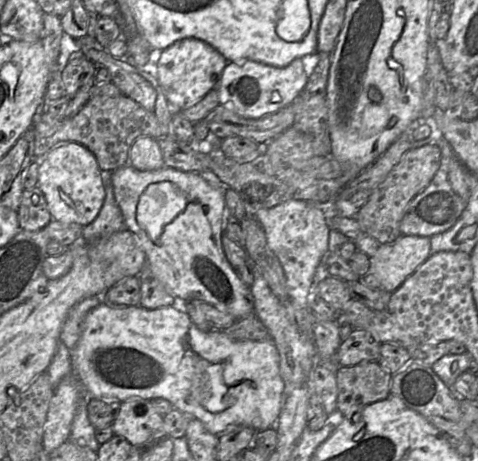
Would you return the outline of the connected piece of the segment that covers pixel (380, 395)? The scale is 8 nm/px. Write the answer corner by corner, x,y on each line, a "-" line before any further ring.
378,361
338,367
337,409
351,420
366,405
388,398
392,375

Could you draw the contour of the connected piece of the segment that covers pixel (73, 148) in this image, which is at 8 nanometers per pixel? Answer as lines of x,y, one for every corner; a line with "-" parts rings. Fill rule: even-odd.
59,142
38,163
37,187
42,191
53,220
65,224
90,224
104,202
103,171
93,153
76,142

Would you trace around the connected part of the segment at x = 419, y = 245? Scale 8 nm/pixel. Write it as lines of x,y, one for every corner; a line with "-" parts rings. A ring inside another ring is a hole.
401,235
391,243
379,245
376,253
369,258
368,273
378,278
380,289
392,293
430,255
430,238

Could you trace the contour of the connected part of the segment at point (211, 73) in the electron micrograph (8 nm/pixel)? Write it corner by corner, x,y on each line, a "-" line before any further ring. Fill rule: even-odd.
185,38
162,50
157,62
157,79
172,107
172,114
199,102
208,92
216,88
228,60
210,44

